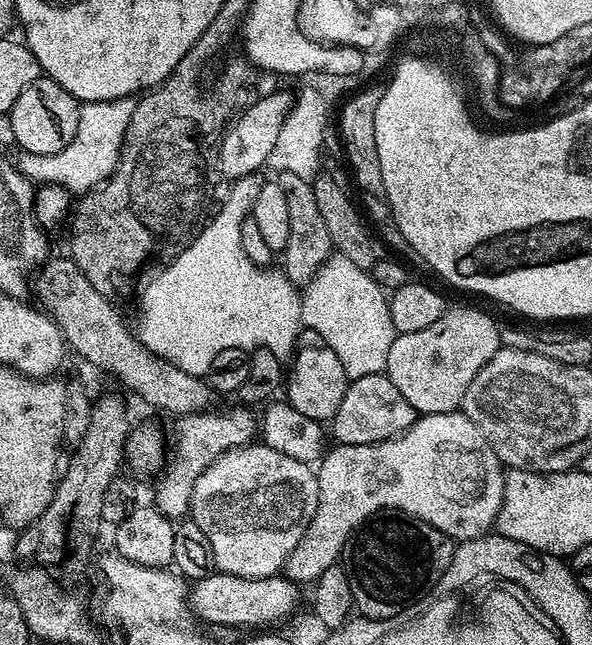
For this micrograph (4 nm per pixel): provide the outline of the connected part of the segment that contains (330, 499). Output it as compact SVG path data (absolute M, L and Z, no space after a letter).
M463 411L421 415L413 419L405 432L399 432L388 440L373 444L337 443L325 451L315 469L318 482L318 506L302 542L294 546L290 558L286 558L282 572L298 586L312 586L327 569L334 566L345 555L357 528L370 516L385 510L405 512L417 516L422 522L442 530L453 542L476 540L493 531L496 515L504 501L504 477L506 469L490 442L466 418Z

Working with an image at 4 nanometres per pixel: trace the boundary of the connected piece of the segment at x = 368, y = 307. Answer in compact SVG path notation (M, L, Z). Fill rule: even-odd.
M339 254L329 256L311 282L303 285L300 305L301 325L307 331L309 328L325 348L338 354L338 362L342 362L349 381L384 372L388 351L398 333L390 318L385 290L367 271Z

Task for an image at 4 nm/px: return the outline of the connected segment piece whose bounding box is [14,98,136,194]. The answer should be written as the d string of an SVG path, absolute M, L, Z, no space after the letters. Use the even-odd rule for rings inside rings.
M132 98L81 103L78 130L74 130L70 146L58 150L58 154L20 152L14 160L16 169L36 186L56 184L69 194L91 192L111 176L116 163L120 161L120 147L124 141L126 126L130 126L130 118L135 109L136 100Z

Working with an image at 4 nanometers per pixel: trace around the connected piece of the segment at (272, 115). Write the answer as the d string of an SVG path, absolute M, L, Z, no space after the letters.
M272 92L261 95L250 107L245 108L225 131L218 153L218 172L228 176L229 181L236 180L251 172L260 172L263 164L273 155L275 142L286 122L288 112L293 106L294 96L290 92Z

